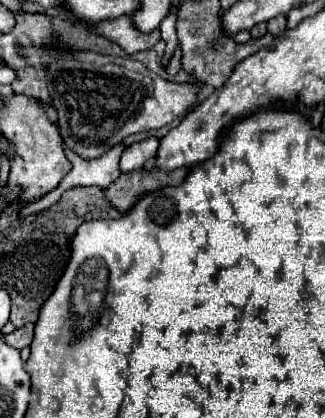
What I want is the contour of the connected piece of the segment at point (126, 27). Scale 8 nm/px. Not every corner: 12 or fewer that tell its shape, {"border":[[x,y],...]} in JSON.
{"border":[[129,17],[111,19],[95,31],[129,55],[161,39],[159,29],[143,33]]}

